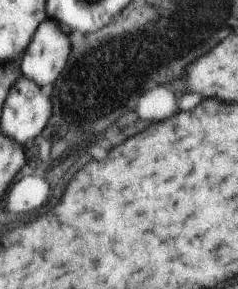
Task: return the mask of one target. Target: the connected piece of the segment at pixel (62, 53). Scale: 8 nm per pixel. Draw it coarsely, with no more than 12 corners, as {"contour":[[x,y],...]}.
{"contour":[[52,18],[20,58],[23,76],[50,85],[66,65],[68,33]]}

